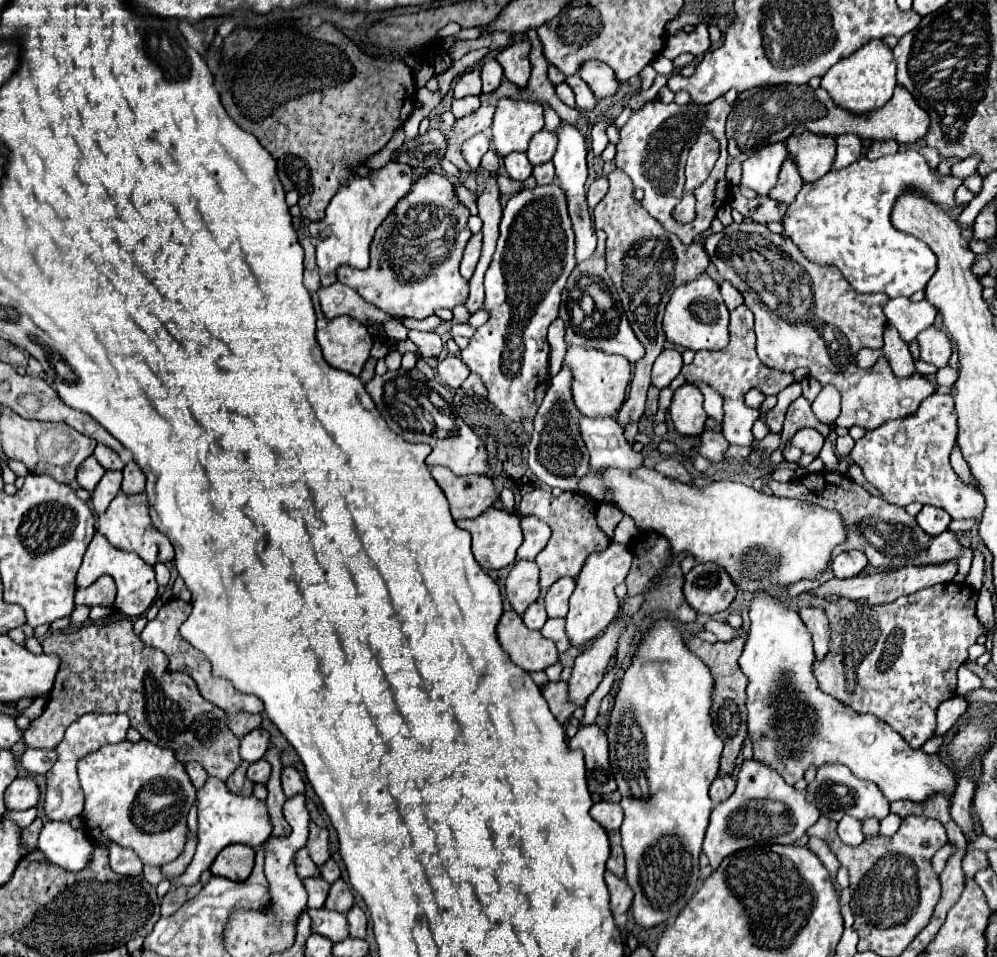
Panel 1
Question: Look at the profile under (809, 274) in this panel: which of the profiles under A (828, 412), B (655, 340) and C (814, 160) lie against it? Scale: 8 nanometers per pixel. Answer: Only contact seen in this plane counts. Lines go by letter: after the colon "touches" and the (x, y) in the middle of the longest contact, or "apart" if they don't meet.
A: touches (839, 399)
B: touches (704, 247)
C: apart

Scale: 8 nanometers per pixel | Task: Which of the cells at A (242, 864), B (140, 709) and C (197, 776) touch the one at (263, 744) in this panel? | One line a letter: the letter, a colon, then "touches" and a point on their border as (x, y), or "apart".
A: apart
B: touches (239, 749)
C: apart

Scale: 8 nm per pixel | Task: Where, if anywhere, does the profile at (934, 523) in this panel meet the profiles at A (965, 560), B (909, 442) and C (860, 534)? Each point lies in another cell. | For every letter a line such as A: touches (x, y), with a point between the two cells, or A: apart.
A: apart
B: touches (940, 508)
C: touches (927, 532)

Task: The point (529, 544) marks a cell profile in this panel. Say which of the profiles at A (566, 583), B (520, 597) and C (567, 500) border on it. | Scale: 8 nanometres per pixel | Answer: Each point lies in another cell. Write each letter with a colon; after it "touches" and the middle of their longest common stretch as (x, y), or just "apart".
A: apart
B: touches (525, 559)
C: touches (546, 524)

